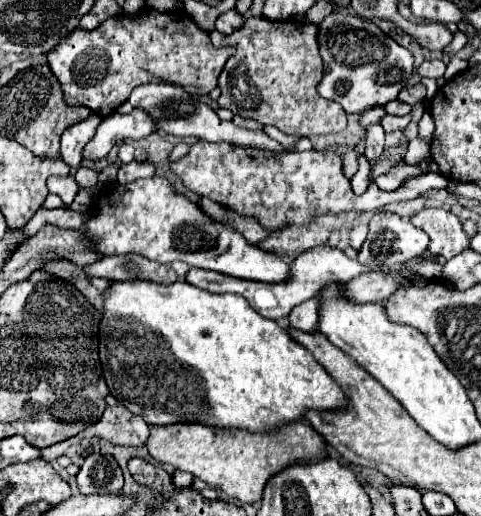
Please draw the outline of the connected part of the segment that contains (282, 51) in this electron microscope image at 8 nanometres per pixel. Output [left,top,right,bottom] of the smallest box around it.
[209,16,347,138]

